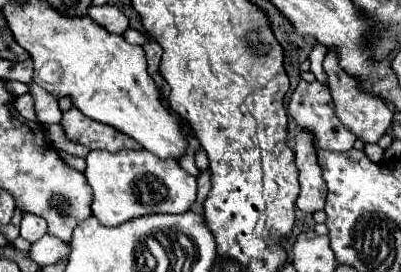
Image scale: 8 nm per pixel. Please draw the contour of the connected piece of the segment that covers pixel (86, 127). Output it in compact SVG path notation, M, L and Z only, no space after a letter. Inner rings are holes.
M77 108L63 112L61 126L65 130L65 136L71 142L79 142L79 144L87 146L89 150L119 152L125 148L141 148L139 142L135 142L127 134L121 134L119 130L115 130L107 124L99 124L91 118L85 118Z

